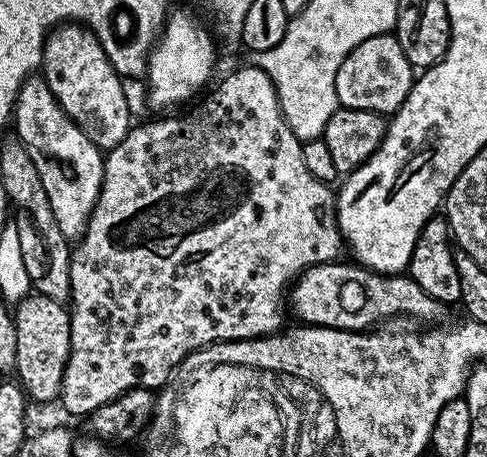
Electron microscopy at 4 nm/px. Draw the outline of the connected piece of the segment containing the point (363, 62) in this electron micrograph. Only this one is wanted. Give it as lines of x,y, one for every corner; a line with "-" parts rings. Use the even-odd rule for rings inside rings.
395,34
370,37
370,41
362,41
362,45
342,61
342,69
338,69
336,78
336,101
342,107
377,111
388,117
397,111
402,101
406,101
413,82
414,69
410,61
406,61
406,53
402,53
402,45
398,45

